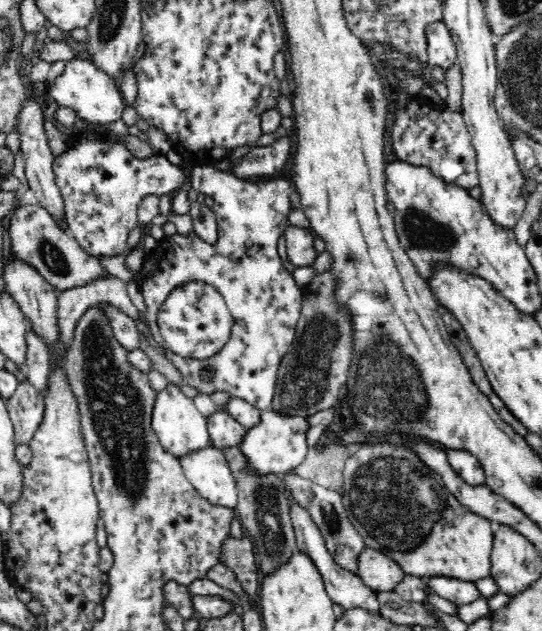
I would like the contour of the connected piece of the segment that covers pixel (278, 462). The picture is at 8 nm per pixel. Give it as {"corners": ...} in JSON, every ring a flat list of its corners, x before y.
{"corners":[[271,407,261,410,261,422,246,431,240,442,243,453,249,457,251,467,257,473,282,474,297,468,309,450,307,432,309,432,308,416,289,415,273,411]]}

